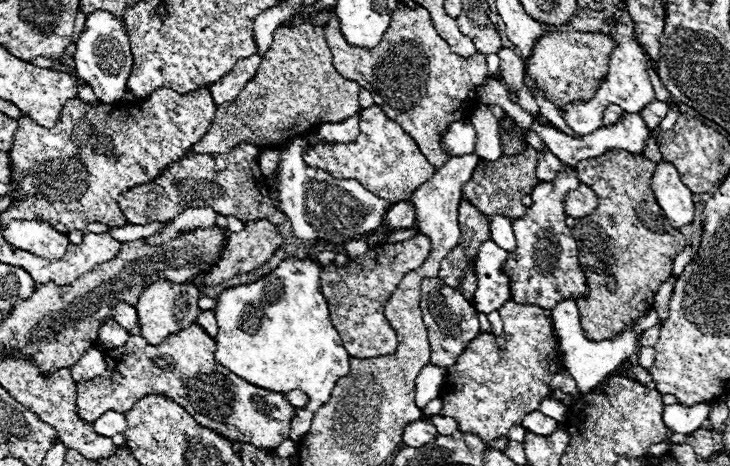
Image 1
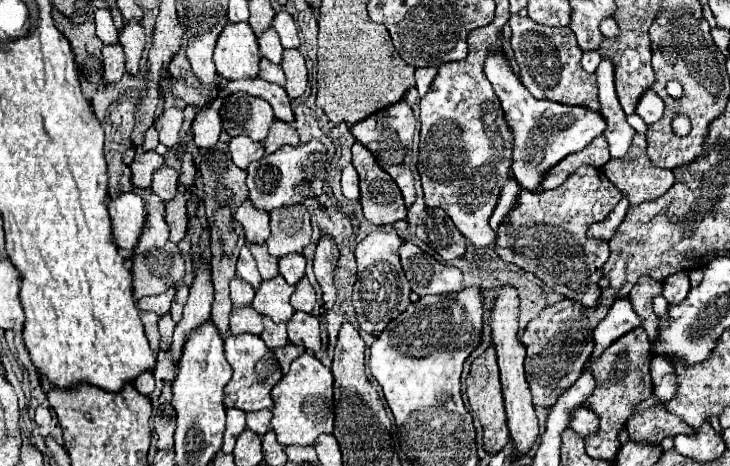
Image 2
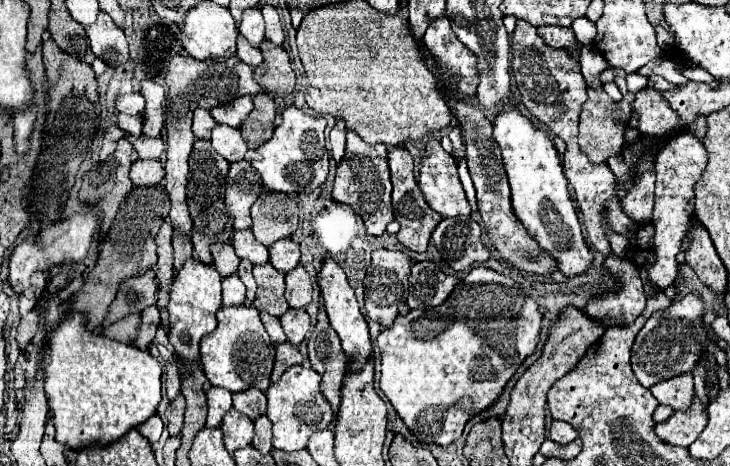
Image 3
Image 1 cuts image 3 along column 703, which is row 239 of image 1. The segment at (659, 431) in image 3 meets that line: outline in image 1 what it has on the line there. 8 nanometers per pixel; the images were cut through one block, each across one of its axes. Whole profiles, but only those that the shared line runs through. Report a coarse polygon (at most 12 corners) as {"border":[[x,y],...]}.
{"border":[[420,234],[320,272],[354,358],[396,350],[384,302],[430,256]]}

